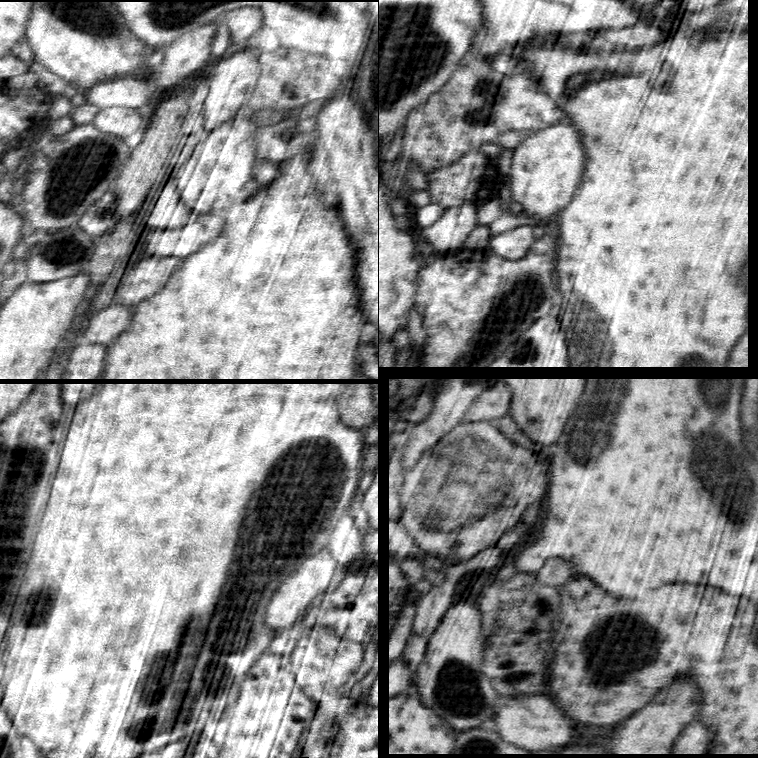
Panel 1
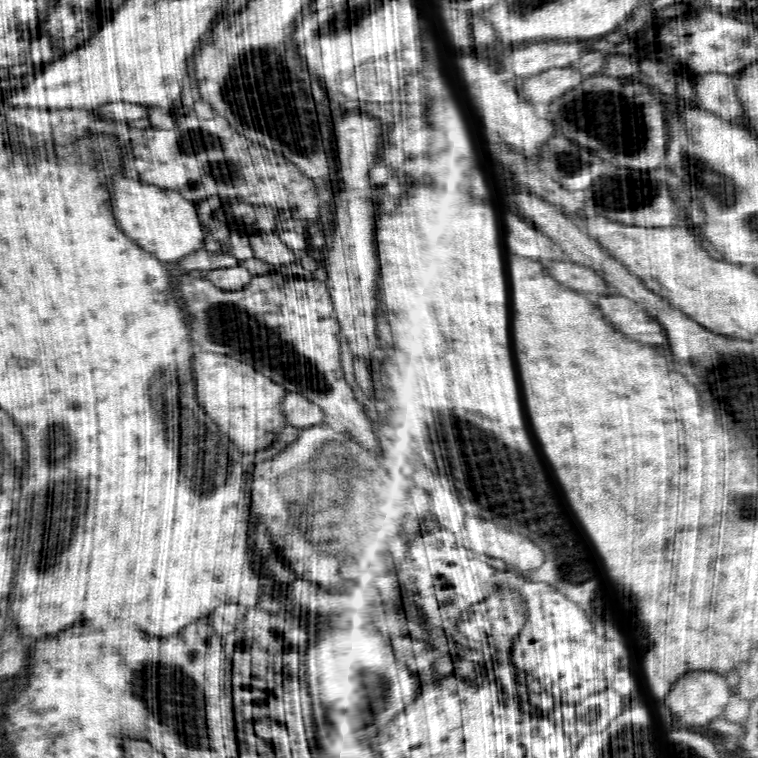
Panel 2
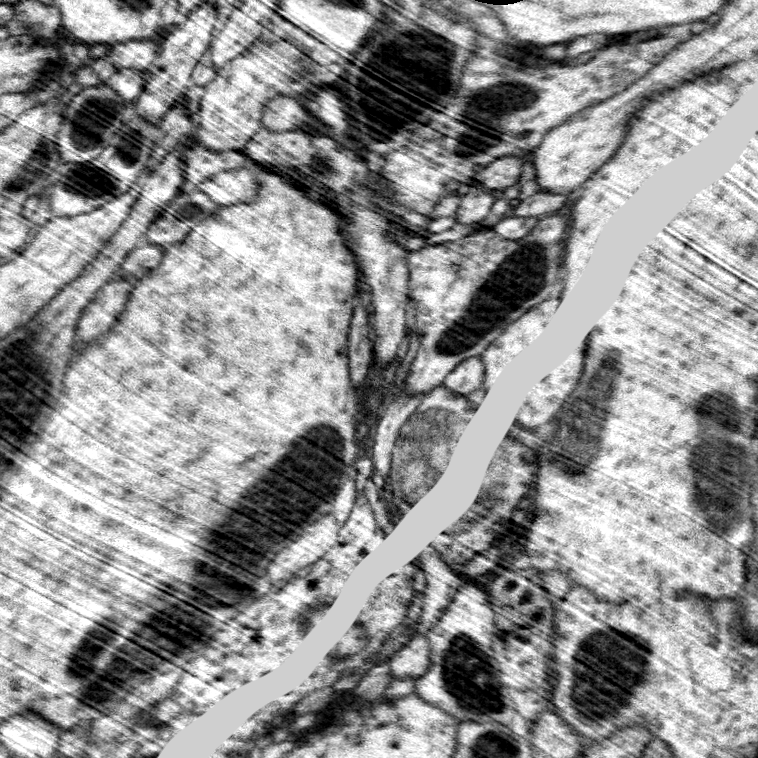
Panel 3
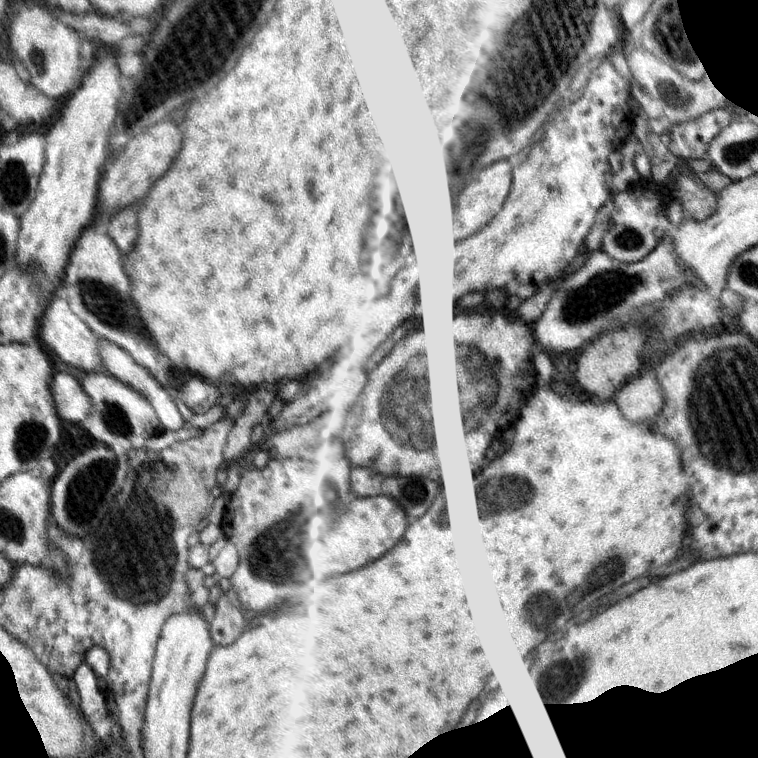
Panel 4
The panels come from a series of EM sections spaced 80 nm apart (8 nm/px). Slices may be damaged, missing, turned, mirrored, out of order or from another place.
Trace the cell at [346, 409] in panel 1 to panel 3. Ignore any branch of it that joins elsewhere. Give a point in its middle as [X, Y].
[360, 356]

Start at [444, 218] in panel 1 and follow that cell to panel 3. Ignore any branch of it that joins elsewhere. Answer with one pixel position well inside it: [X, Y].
[475, 206]

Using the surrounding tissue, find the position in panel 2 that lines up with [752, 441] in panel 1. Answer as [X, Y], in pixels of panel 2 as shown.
[26, 485]

